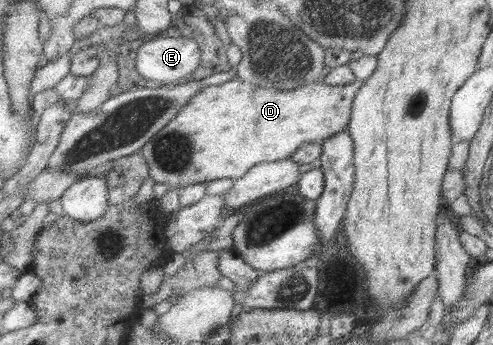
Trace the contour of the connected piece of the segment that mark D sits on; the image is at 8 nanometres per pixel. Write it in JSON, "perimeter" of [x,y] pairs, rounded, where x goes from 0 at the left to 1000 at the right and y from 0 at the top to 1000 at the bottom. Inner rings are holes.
{"perimeter":[[[471,226],[444,246],[414,255],[381,307],[365,319],[361,336],[333,365],[308,409],[286,438],[298,458],[304,513],[341,545],[371,545],[385,533],[420,530],[448,516],[485,519],[503,493],[529,470],[584,464],[609,426],[625,414],[657,414],[665,400],[706,377],[714,348],[722,272],[738,249],[738,235],[722,229],[702,246],[673,246],[657,232],[572,264],[560,252],[521,249],[487,226]]]}

